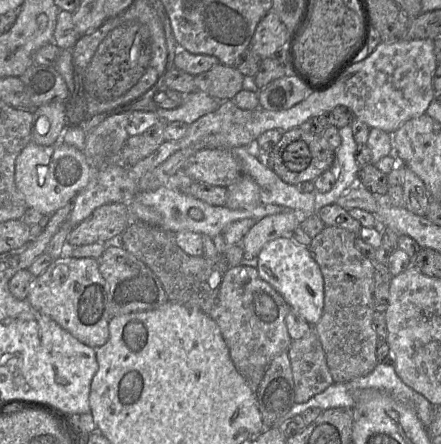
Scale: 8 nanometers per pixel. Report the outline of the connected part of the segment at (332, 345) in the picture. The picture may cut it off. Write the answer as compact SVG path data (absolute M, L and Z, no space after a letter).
M325 226L312 238L309 250L318 263L324 278L324 307L321 319L314 326L324 349L327 365L335 383L347 383L371 373L377 362L379 337L373 327L374 263L368 260L356 247L358 235L346 229Z

